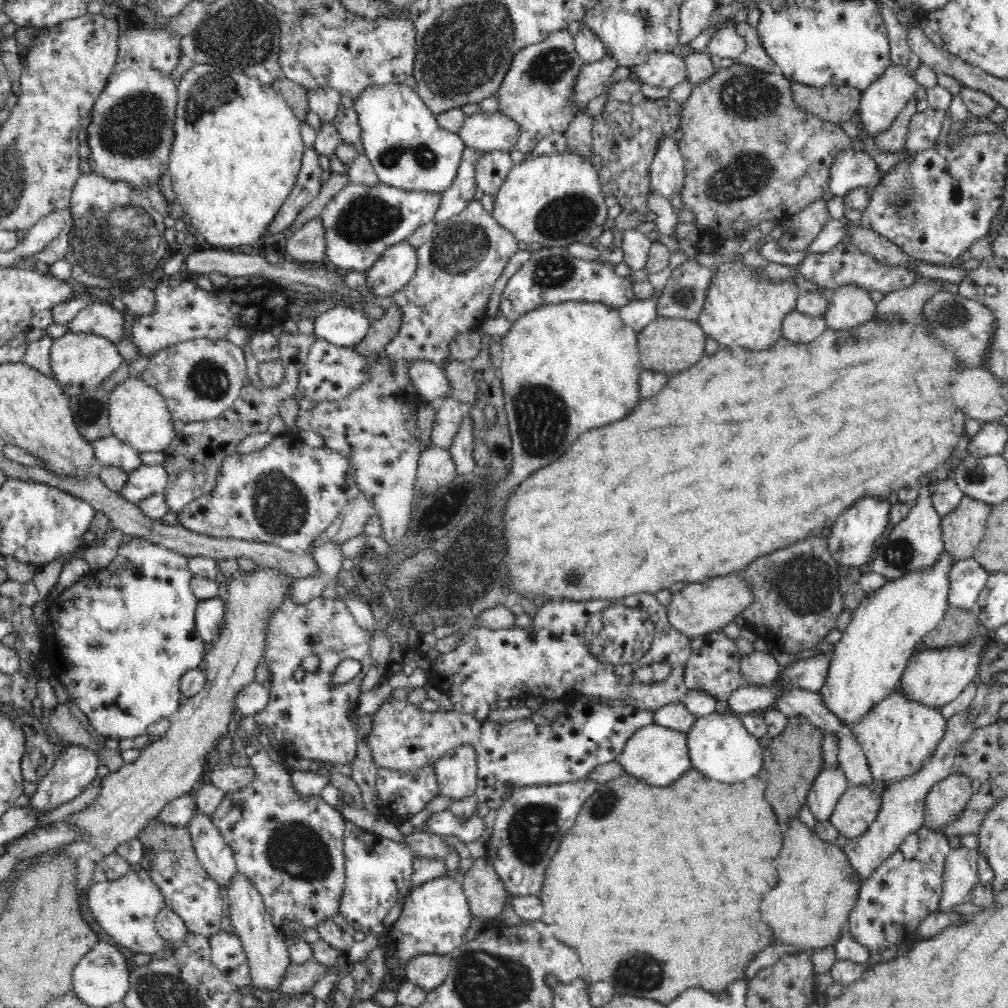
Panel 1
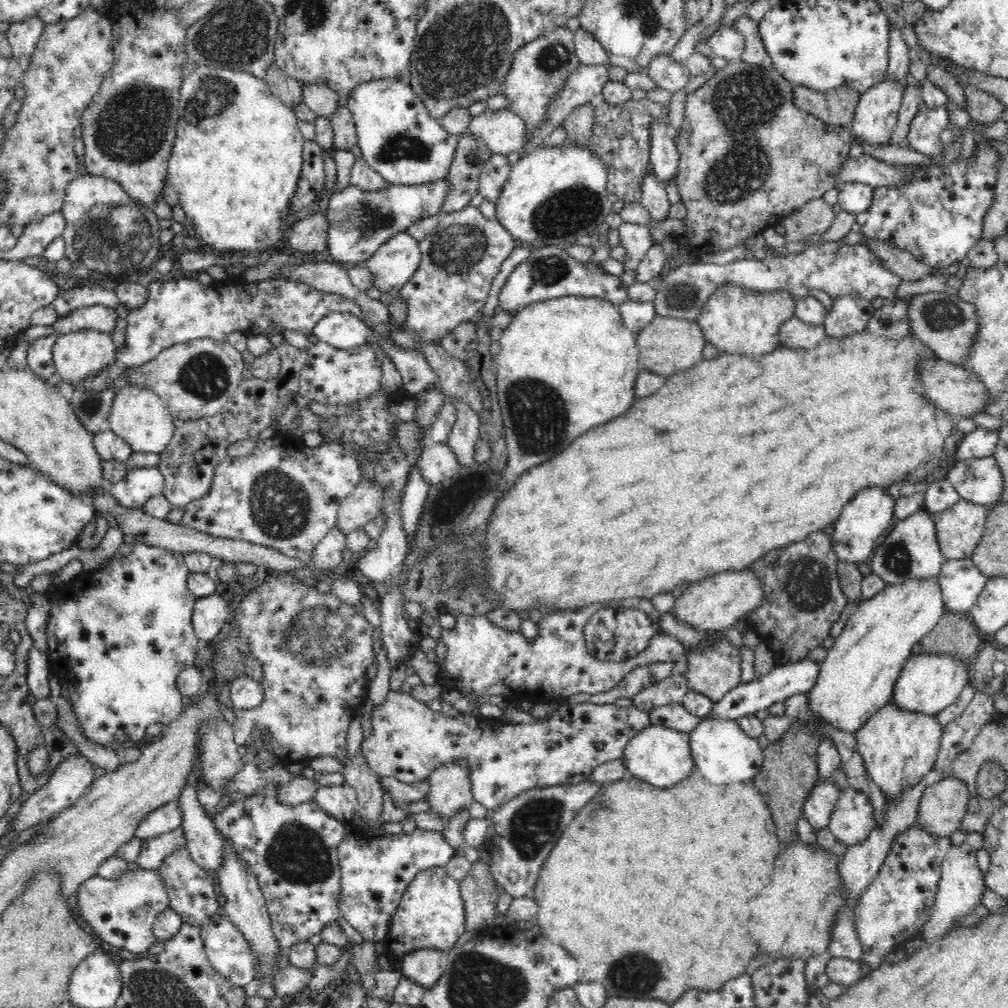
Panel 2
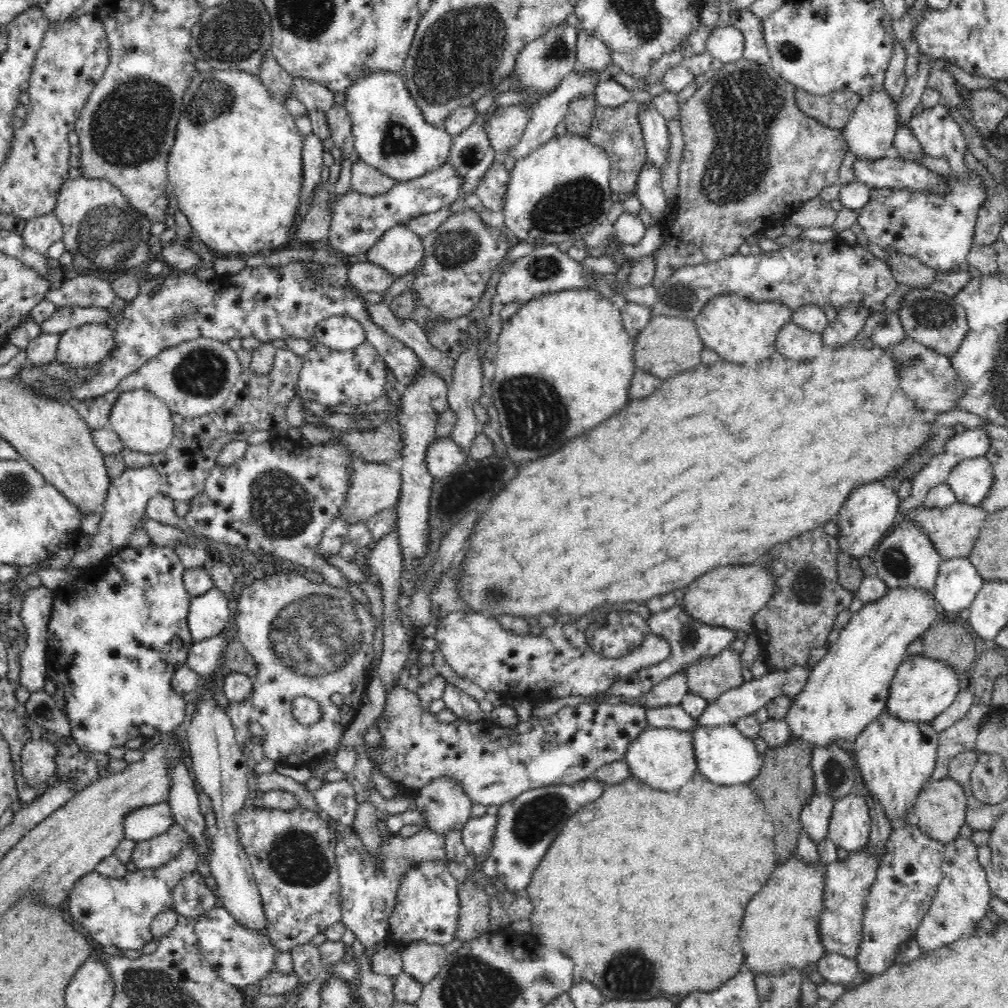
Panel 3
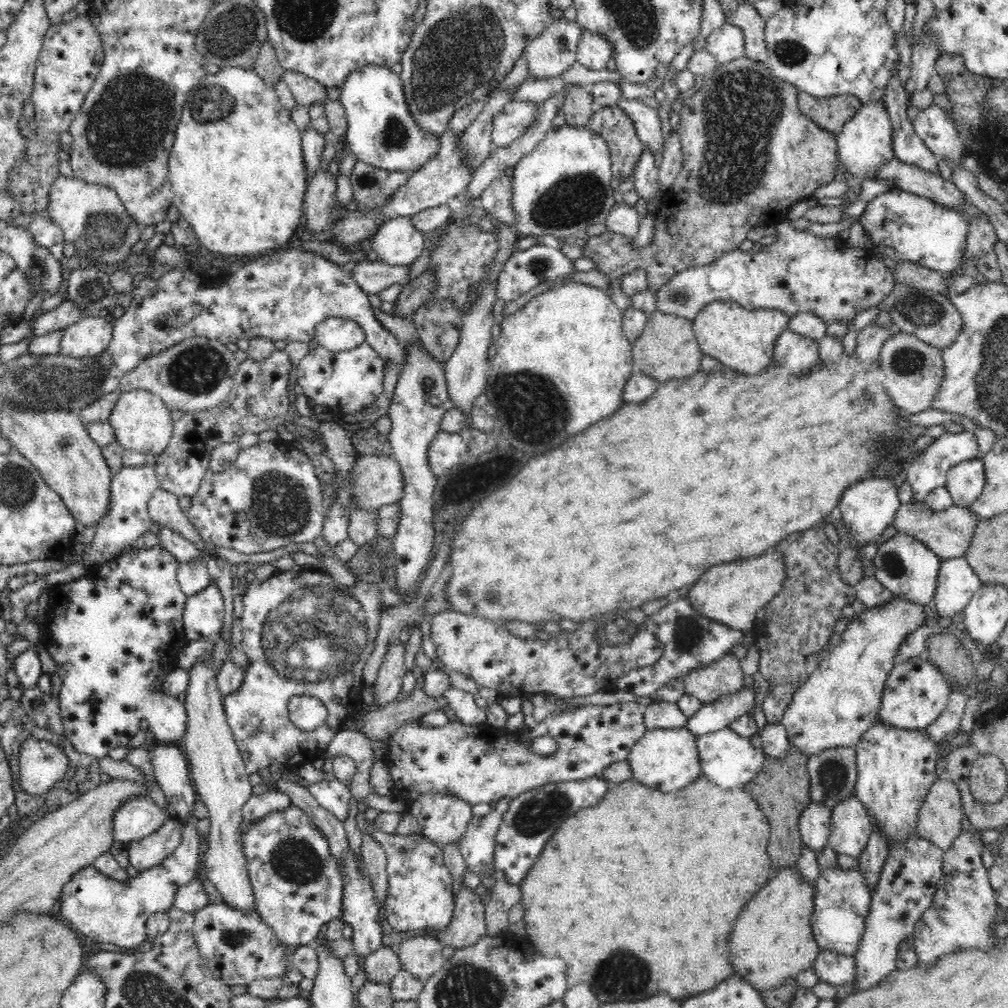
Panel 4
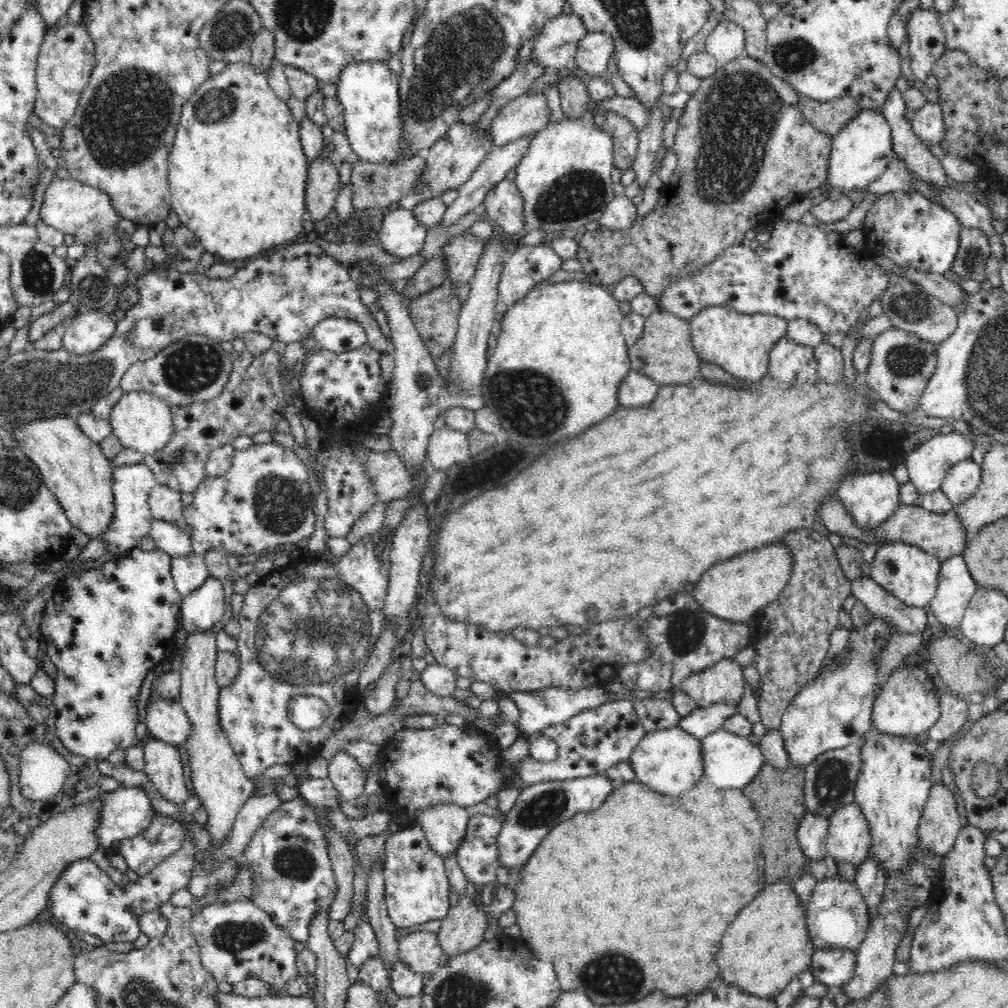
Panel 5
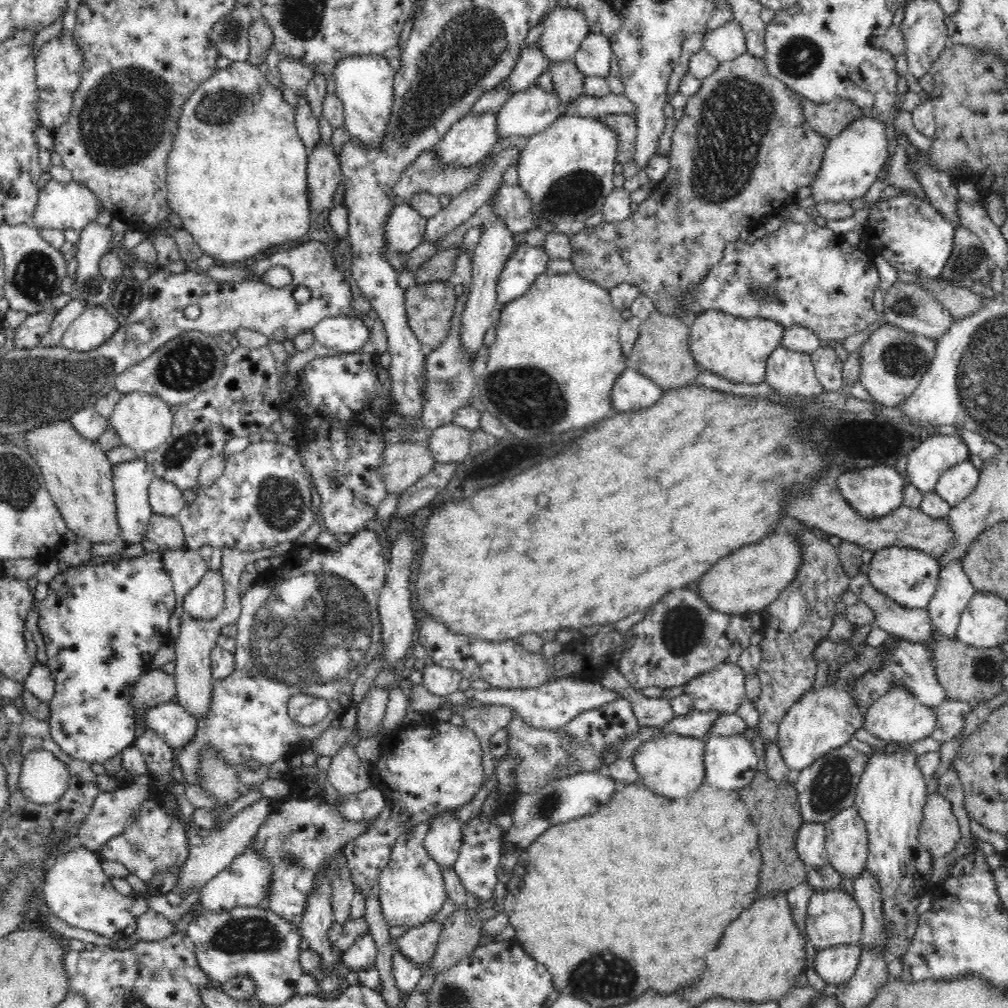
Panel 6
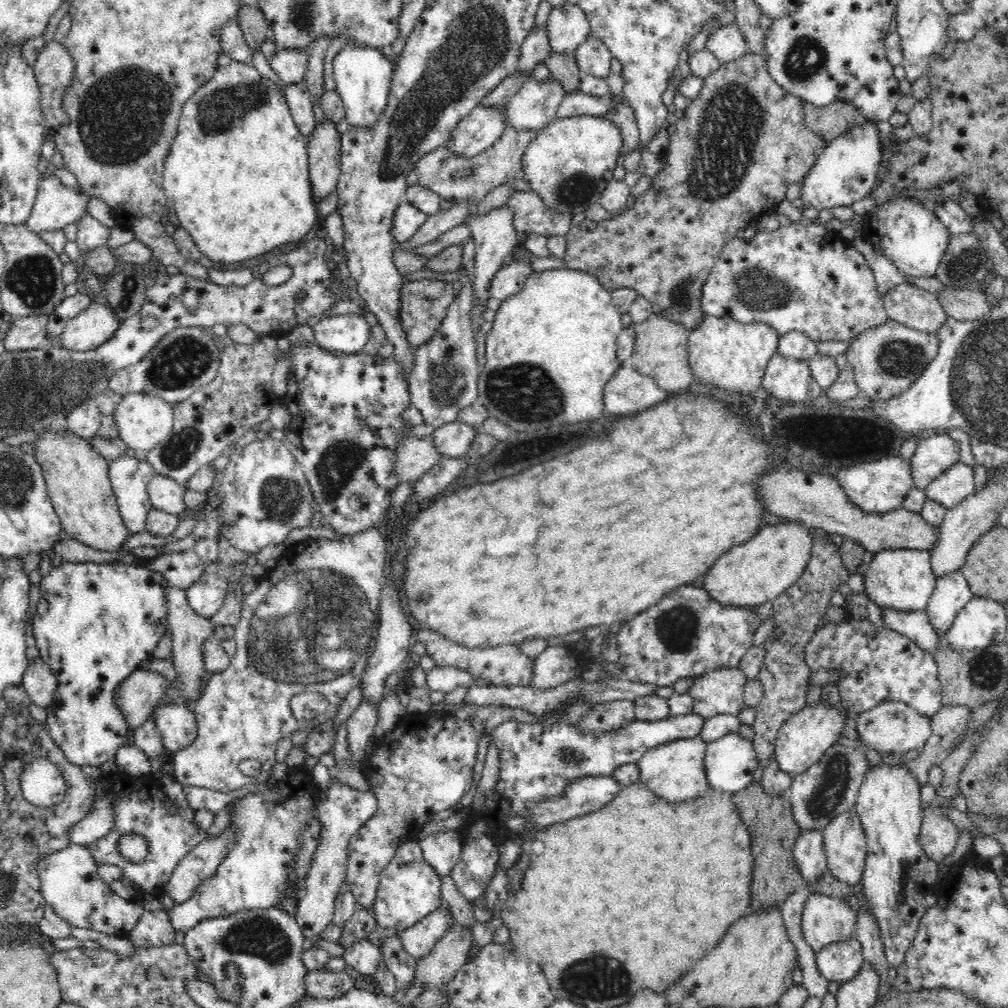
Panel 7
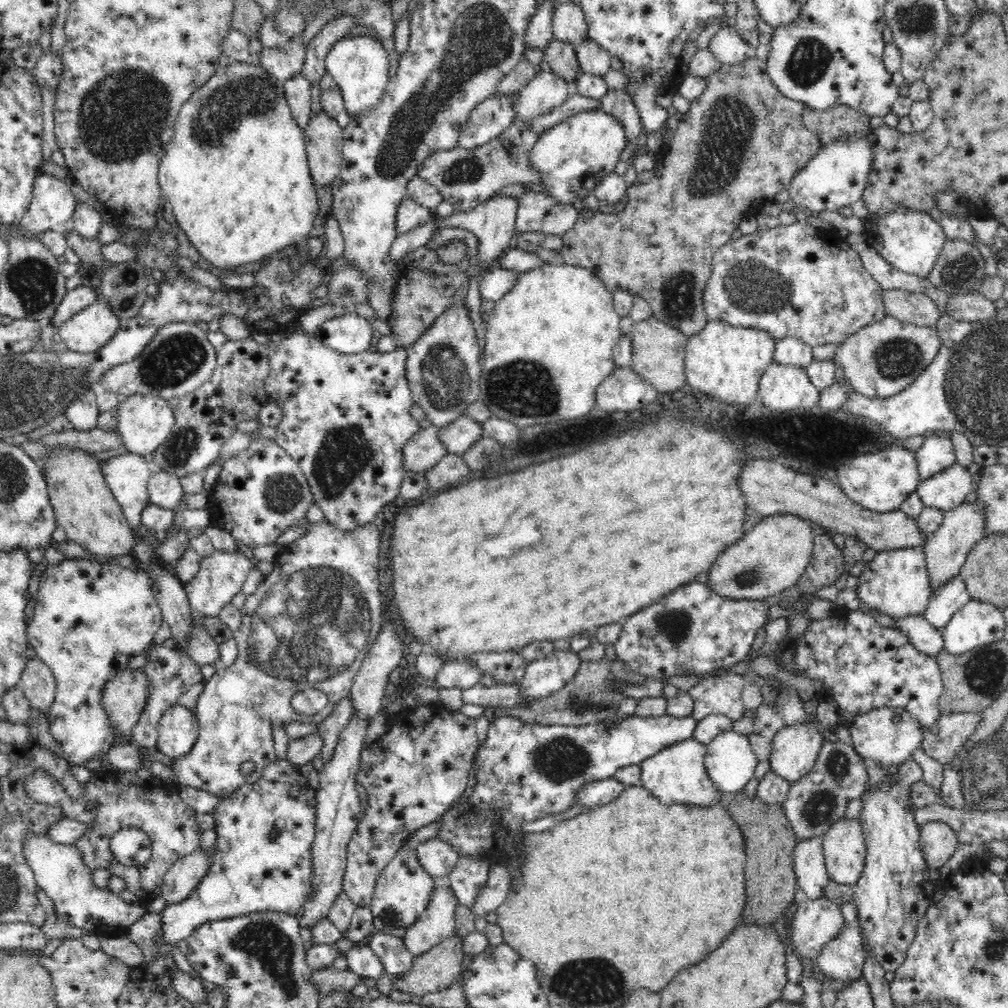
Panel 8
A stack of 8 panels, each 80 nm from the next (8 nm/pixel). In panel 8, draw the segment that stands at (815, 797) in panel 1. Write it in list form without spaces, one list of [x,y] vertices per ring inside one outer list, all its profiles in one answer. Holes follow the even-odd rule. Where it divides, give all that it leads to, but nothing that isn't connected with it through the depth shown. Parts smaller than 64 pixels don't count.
[[[823,837],[798,842],[793,852],[793,865],[799,895],[810,900],[824,896],[824,888],[831,878],[825,865]]]

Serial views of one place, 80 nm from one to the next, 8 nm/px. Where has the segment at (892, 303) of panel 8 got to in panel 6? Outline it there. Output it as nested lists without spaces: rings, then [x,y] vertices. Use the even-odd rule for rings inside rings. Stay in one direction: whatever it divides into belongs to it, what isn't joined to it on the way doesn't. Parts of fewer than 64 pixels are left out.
[[[898,280],[886,290],[883,317],[888,324],[900,327],[916,335],[924,335],[936,340],[949,329],[955,319],[950,311],[944,309],[941,302],[928,292],[926,287]]]

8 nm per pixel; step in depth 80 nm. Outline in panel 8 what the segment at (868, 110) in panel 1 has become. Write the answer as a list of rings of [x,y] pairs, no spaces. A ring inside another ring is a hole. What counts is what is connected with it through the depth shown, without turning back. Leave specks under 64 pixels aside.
[[[867,136],[840,138],[823,145],[819,153],[804,166],[804,170],[796,172],[788,183],[790,200],[798,207],[808,208],[814,214],[824,210],[838,211],[845,206],[851,207],[862,198],[872,172],[872,162],[873,150]]]

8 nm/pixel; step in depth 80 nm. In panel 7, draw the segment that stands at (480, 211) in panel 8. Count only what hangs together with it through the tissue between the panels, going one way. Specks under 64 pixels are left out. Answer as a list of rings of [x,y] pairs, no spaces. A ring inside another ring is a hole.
[[[506,203],[500,207],[493,208],[484,215],[478,215],[476,211],[472,212],[465,218],[464,224],[467,224],[467,227],[471,230],[472,239],[475,244],[475,278],[472,287],[475,297],[473,297],[474,301],[468,309],[475,334],[484,322],[482,313],[485,312],[486,302],[491,297],[489,291],[491,280],[496,272],[506,265],[510,255],[514,252],[514,248],[517,246],[516,236],[518,234],[514,228],[514,221],[512,221],[512,209]]]

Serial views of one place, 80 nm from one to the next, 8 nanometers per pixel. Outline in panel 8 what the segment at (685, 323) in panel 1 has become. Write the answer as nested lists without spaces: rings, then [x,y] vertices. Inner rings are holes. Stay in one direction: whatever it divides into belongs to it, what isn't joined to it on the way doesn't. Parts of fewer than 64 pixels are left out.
[[[653,315],[646,320],[635,323],[630,333],[633,352],[630,367],[636,374],[643,376],[643,379],[647,380],[660,393],[674,392],[687,384],[684,374],[684,359],[689,338],[685,334],[673,326],[660,322]]]

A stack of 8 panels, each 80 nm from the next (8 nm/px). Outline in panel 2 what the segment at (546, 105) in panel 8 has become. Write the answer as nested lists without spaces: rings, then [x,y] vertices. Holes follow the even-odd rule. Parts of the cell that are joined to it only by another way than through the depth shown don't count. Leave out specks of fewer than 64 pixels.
[[[508,107],[498,111],[486,109],[482,114],[472,117],[466,133],[482,139],[493,154],[523,153],[526,123]]]

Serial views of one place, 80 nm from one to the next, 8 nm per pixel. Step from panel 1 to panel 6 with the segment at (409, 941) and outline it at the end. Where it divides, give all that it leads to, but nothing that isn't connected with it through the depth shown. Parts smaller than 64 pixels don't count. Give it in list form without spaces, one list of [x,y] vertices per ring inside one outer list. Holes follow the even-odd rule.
[[[421,822],[394,842],[390,862],[379,876],[381,913],[390,926],[413,926],[430,920],[447,898],[443,870],[423,845],[430,823]]]

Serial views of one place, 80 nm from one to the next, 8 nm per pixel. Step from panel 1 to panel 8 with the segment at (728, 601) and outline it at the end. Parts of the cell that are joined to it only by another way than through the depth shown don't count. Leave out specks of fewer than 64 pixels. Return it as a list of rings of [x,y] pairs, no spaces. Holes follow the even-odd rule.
[[[772,514],[756,522],[738,542],[720,554],[708,572],[708,582],[720,597],[766,599],[794,587],[812,558],[817,529],[794,514]]]

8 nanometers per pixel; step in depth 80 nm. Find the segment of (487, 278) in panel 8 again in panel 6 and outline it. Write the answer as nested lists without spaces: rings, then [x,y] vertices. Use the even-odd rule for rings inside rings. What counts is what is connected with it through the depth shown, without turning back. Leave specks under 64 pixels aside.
[[[520,244],[509,256],[497,282],[497,300],[512,302],[528,292],[539,274],[546,273],[551,256],[540,247]]]

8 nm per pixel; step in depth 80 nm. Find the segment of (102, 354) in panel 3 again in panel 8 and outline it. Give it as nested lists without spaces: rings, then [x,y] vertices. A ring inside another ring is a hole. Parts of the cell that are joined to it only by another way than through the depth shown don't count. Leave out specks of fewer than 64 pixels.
[[[103,299],[78,312],[59,326],[60,338],[72,352],[96,352],[106,346],[119,328],[119,318]]]

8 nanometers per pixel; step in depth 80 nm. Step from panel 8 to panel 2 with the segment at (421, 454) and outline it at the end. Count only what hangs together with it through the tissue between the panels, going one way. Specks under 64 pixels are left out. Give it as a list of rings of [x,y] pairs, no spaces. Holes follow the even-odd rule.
[[[360,477],[354,492],[351,492],[340,506],[336,528],[347,536],[352,530],[364,528],[382,512],[384,489],[378,482],[368,482]]]

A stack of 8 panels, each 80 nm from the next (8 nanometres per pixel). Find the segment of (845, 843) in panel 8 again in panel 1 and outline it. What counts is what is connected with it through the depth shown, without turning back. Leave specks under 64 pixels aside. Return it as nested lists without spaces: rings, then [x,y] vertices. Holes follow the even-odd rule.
[[[872,781],[873,784],[869,786],[849,785],[829,818],[847,840],[864,834],[879,813],[883,793],[889,786]]]

